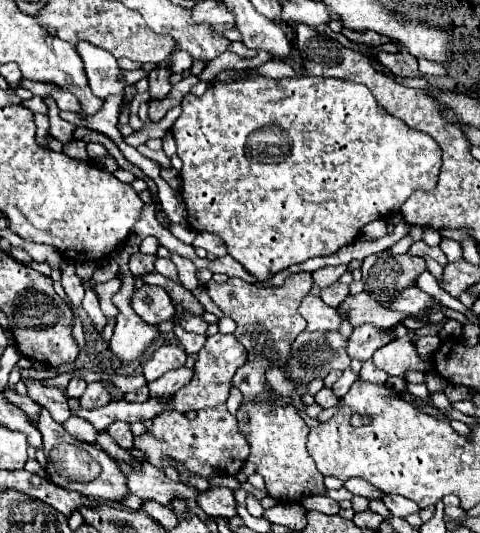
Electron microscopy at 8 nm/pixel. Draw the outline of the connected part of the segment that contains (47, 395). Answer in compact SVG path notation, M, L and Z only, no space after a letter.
M23 378L23 382L25 382L27 392L29 392L29 396L33 398L33 402L37 402L39 406L45 406L57 422L65 422L65 420L71 416L69 406L67 406L67 398L63 396L61 390L43 386L43 384L41 384L39 380L35 380L35 378Z

